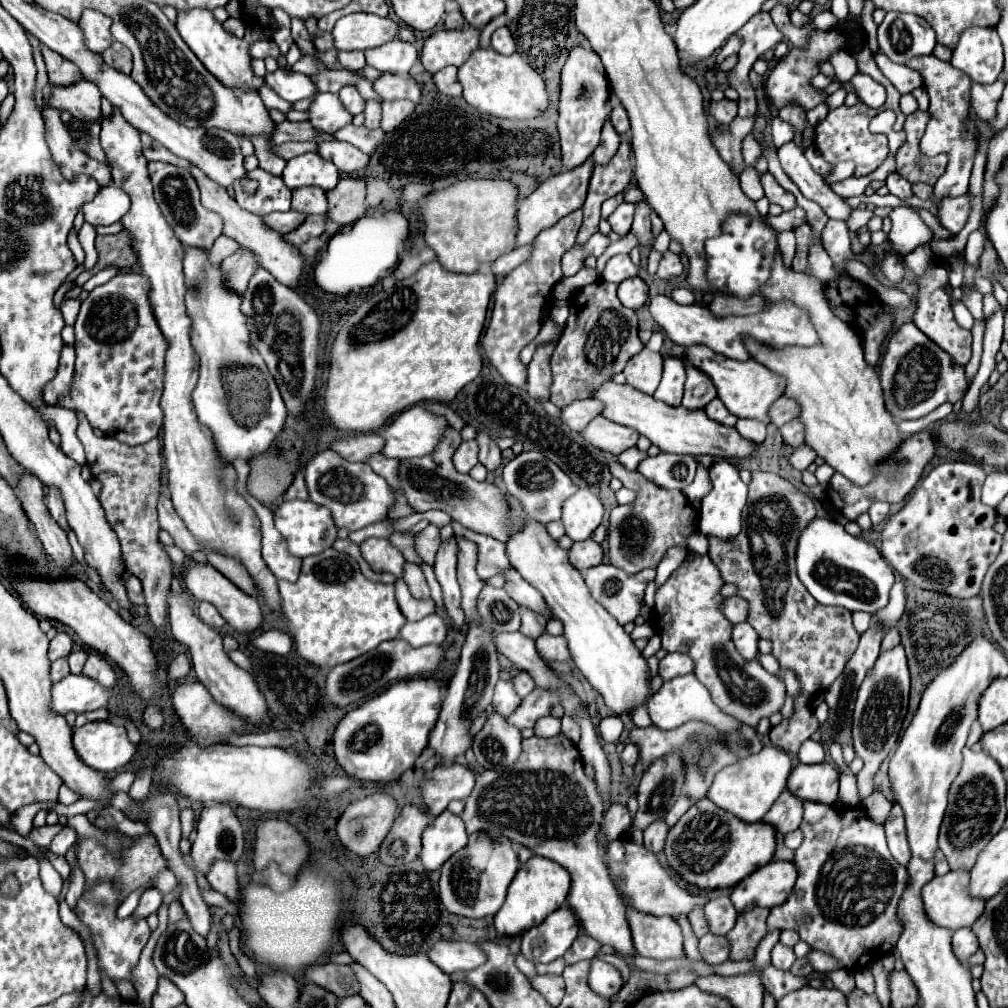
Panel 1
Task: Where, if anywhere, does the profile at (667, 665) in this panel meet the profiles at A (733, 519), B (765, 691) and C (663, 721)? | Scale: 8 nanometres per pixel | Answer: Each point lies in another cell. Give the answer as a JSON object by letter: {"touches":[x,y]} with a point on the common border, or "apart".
{"A":"apart","B":{"touches":[685,655]},"C":{"touches":[677,676]}}

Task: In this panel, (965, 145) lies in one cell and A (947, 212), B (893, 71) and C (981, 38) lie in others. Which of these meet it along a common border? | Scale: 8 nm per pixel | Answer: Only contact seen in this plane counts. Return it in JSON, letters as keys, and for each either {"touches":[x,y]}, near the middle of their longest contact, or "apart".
{"A":{"touches":[952,197]},"B":{"touches":[917,71]},"C":{"touches":[961,71]}}

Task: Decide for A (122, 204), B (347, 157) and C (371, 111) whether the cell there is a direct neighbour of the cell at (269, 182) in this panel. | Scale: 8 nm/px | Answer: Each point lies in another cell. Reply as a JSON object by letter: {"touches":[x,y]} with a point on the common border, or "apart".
{"A":"apart","B":"apart","C":"apart"}

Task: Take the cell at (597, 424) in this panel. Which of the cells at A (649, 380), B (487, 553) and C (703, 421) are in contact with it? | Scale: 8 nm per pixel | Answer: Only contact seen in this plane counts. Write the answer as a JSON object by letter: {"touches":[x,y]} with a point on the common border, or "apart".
{"A":"apart","B":"apart","C":{"touches":[620,424]}}

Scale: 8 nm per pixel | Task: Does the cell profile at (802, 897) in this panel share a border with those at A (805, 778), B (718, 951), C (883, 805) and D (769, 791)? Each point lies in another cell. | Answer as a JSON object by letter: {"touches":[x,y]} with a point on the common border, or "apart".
{"A":{"touches":[818,801]},"B":"apart","C":{"touches":[869,816]},"D":"apart"}

